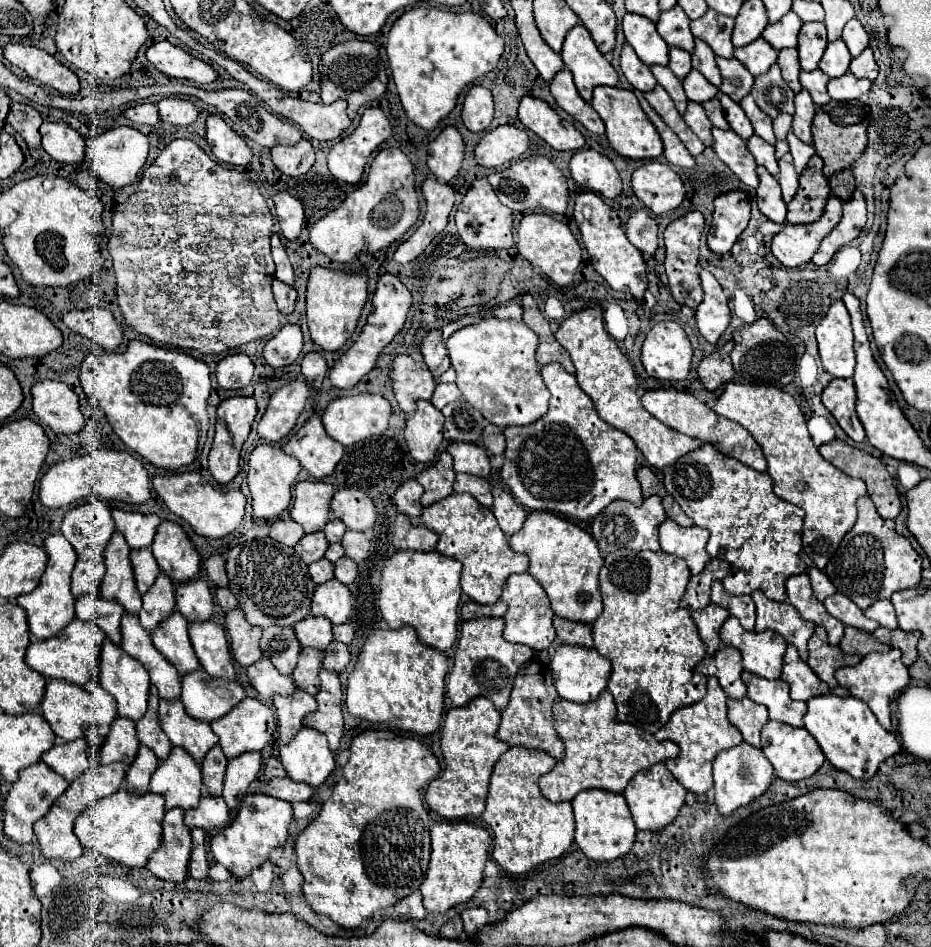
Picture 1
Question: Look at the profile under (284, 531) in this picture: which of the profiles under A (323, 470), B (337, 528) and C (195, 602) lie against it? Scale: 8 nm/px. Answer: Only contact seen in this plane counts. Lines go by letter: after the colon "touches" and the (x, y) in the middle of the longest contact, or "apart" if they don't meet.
A: apart
B: apart
C: apart

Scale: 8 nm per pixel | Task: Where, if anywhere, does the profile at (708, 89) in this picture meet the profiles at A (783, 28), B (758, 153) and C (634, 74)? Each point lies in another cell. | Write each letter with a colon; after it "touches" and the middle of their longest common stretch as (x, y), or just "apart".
A: apart
B: apart
C: apart

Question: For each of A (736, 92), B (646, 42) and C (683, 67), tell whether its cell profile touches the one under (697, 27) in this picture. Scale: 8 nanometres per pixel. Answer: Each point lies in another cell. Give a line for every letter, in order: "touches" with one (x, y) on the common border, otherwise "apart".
A: touches (724, 57)
B: apart
C: apart

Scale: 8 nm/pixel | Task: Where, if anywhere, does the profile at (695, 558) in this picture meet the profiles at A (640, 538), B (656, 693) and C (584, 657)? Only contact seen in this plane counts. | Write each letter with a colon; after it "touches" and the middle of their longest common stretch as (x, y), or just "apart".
A: touches (657, 533)
B: touches (676, 557)
C: apart

